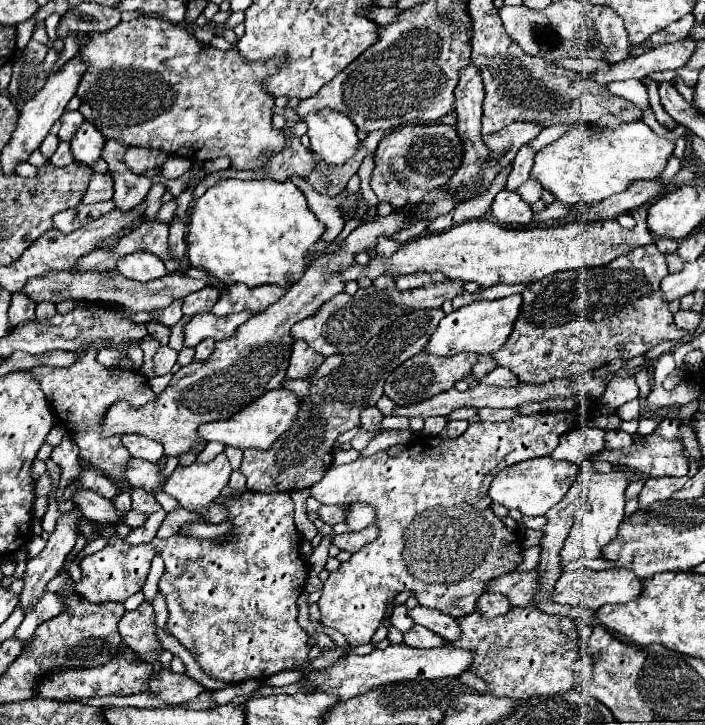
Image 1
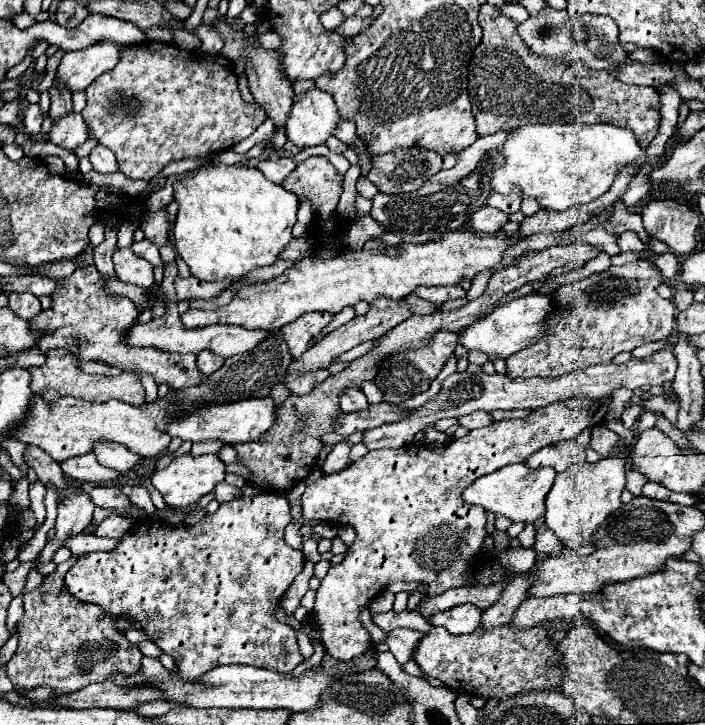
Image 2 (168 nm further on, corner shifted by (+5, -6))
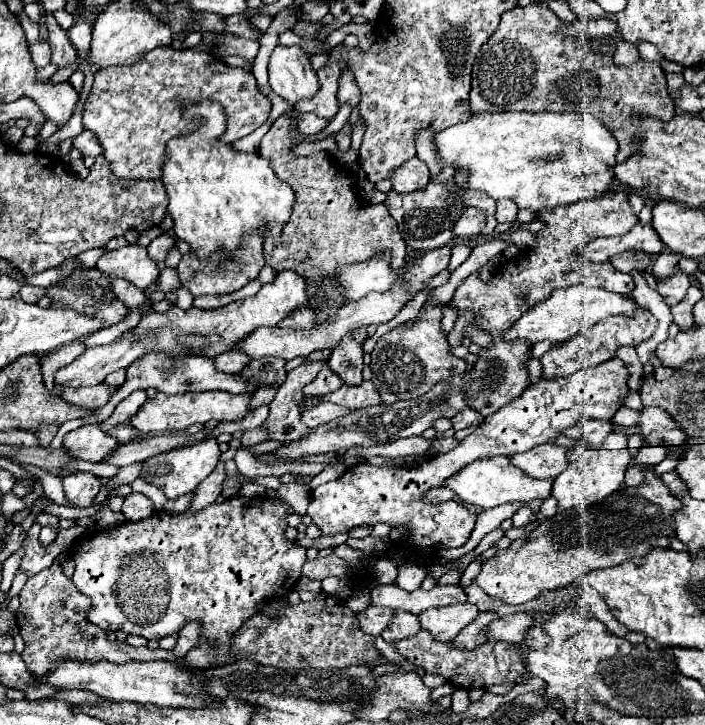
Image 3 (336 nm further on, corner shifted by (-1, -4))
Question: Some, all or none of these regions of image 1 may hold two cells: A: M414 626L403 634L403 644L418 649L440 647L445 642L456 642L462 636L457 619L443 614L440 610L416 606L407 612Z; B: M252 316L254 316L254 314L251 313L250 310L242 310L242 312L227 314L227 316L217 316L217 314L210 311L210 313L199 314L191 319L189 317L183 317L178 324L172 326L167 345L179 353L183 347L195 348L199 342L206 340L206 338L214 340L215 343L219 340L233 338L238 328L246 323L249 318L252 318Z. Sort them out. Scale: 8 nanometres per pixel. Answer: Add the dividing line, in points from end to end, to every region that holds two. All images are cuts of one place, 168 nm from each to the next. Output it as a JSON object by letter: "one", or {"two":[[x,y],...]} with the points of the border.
{"A":{"two":[[414,623],[420,623],[431,629],[445,641]]},"B":{"two":[[190,319],[182,327],[183,346]]}}

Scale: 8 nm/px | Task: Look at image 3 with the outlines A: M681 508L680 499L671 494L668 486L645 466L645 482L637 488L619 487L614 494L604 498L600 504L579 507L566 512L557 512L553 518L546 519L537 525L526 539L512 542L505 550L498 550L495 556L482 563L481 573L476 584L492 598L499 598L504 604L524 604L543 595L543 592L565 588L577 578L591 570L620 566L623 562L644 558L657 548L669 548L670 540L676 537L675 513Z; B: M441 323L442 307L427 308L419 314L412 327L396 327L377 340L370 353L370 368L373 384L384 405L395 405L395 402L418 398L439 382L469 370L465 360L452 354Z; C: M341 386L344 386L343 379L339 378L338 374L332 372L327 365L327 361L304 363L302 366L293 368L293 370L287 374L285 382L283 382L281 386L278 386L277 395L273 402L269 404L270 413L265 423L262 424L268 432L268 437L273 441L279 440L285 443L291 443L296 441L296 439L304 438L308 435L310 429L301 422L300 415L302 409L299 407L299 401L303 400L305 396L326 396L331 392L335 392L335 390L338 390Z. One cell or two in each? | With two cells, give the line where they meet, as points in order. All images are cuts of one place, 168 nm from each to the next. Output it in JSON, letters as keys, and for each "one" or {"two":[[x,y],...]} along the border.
{"A":"one","B":"one","C":{"two":[[326,365],[302,390],[305,395]]}}

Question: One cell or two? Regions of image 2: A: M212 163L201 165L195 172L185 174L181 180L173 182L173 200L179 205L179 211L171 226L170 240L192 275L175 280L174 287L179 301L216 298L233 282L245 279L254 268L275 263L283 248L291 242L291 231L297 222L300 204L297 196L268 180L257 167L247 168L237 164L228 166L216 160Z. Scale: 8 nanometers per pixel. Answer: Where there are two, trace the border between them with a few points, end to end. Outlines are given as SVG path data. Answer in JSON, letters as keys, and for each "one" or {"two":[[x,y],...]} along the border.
{"A":{"two":[[192,277],[206,281],[230,278],[233,281]]}}

